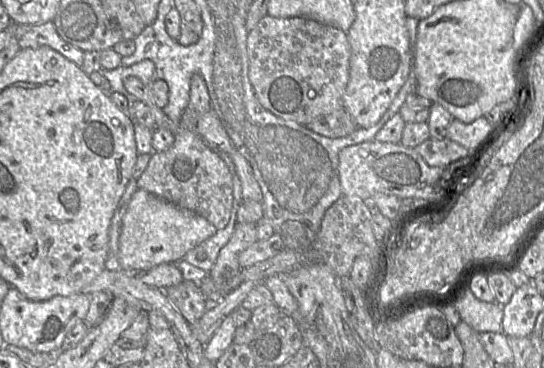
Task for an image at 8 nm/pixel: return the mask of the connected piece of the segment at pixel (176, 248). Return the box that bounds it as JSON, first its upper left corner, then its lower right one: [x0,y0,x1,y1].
[118,188,216,273]

